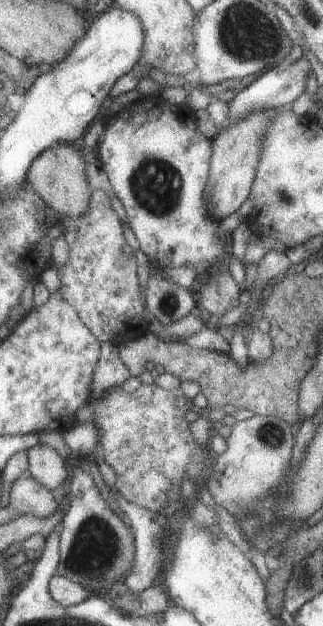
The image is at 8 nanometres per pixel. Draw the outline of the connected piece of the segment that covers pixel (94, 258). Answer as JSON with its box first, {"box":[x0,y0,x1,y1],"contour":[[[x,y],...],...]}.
{"box":[48,189,150,345],"contour":[[[100,189],[92,192],[90,211],[80,217],[60,216],[58,222],[63,228],[63,237],[70,244],[72,258],[69,264],[59,269],[59,280],[48,283],[50,291],[59,288],[62,295],[77,309],[79,316],[88,325],[90,331],[103,342],[113,341],[113,344],[122,345],[126,341],[135,340],[150,332],[149,322],[145,320],[145,313],[150,310],[149,304],[143,304],[143,292],[139,286],[137,276],[137,260],[133,249],[125,238],[125,226],[117,212],[111,206],[111,198]]]}

